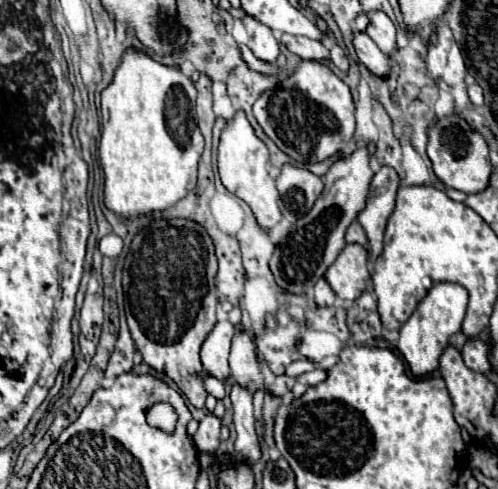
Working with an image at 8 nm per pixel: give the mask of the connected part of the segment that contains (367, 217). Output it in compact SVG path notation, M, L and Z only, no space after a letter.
M381 167L369 187L367 207L357 215L359 225L369 239L369 261L373 263L383 251L383 231L389 215L395 209L395 193L399 187L399 175L391 167Z

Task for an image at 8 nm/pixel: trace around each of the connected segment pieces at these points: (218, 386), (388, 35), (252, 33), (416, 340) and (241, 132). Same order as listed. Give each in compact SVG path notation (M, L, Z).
M202 370L199 375L208 394L214 396L216 399L224 398L225 389L222 382L209 375L205 370Z
M383 11L369 13L367 35L377 43L377 47L385 55L391 55L397 49L397 45L395 45L395 25Z
M245 15L241 19L241 23L245 25L247 33L249 33L249 49L263 61L267 63L275 63L277 55L279 55L279 41L273 37L271 29L267 29L267 25L263 25L261 21L255 21L255 17Z
M443 281L443 283L433 285L427 291L427 295L417 303L411 317L403 323L403 327L399 331L401 333L399 343L397 343L399 351L403 353L403 359L407 361L409 369L415 377L423 377L439 367L439 353L443 353L451 335L461 331L467 303L469 303L467 289L463 285L451 283L451 281Z
M243 111L235 113L233 123L227 125L221 133L219 163L217 163L219 177L221 177L221 183L225 185L227 191L235 193L239 199L243 199L251 207L255 221L263 231L271 231L281 221L279 193L275 189L275 179L271 179L267 173L267 161L269 161L269 151L255 137L249 121L245 119L245 113Z

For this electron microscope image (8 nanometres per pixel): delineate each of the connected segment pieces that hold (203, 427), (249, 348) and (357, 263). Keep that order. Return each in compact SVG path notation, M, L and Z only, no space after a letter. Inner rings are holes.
M209 413L199 421L199 429L193 435L195 445L199 447L199 451L209 451L209 453L217 451L217 447L219 447L219 429L221 429L221 417L217 417L215 413Z
M235 331L233 343L231 343L231 355L229 355L229 367L233 373L233 379L247 385L251 391L265 385L261 363L257 359L257 345L253 337L245 331Z
M345 245L335 263L327 269L325 279L339 299L355 301L369 279L367 249L363 245Z

